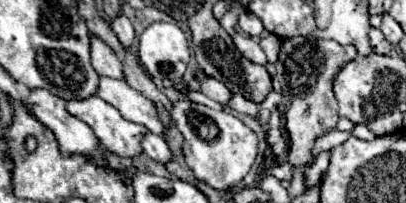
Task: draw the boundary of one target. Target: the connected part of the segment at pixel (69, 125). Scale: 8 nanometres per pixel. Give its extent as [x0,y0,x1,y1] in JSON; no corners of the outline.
[28,89,106,163]

